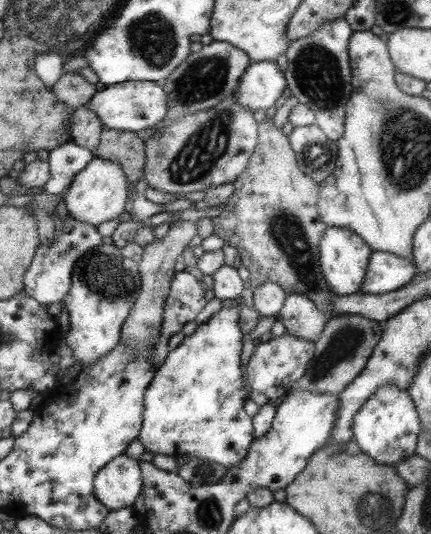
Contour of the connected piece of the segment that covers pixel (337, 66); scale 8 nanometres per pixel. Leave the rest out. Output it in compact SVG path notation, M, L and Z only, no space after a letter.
M345 19L326 21L310 36L293 41L286 53L286 85L291 96L309 106L316 115L315 123L333 141L345 134L347 102L353 95L353 74L349 61L349 42L353 32Z

